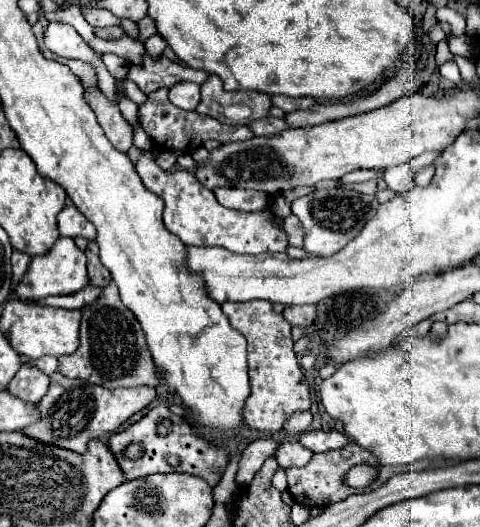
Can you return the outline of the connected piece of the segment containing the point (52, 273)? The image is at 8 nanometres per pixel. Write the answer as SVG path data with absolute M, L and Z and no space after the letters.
M59 238L47 254L31 260L27 274L23 276L21 284L17 286L17 298L35 302L35 300L47 298L47 296L55 296L55 294L75 294L75 292L83 290L87 284L89 284L87 258L85 258L83 250L79 250L71 238Z

